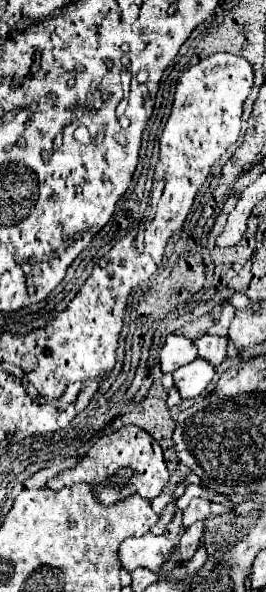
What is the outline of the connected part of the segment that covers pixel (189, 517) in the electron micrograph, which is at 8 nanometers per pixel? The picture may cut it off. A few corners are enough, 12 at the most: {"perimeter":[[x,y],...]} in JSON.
{"perimeter":[[194,498],[184,510],[182,526],[210,516],[210,500]]}

